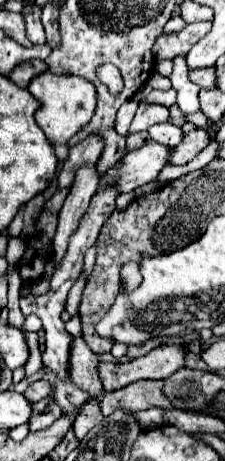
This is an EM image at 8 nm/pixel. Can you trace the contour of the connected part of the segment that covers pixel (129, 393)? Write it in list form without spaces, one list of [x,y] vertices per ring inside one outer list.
[[[147,379],[147,381],[135,381],[119,391],[105,393],[101,397],[101,409],[103,415],[111,415],[117,407],[121,409],[131,409],[131,411],[141,411],[141,409],[151,409],[151,407],[163,407],[169,409],[173,403],[169,397],[163,393],[163,379]]]

